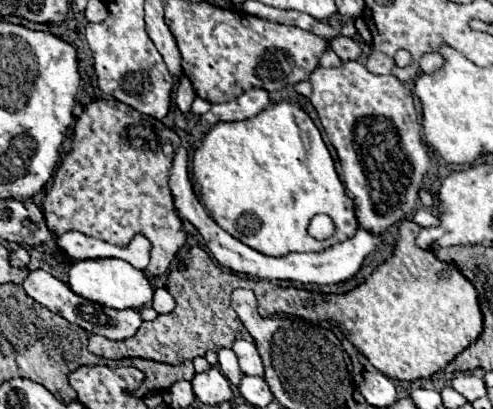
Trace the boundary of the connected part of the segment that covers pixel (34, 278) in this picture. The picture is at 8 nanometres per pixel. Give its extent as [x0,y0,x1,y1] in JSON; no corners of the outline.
[23,270,143,340]

